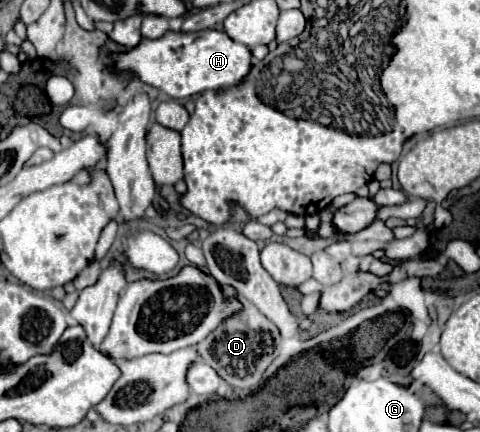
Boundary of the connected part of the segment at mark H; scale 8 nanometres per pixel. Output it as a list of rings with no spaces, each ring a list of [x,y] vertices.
[[[166,32],[156,40],[142,40],[126,54],[112,56],[118,72],[136,72],[142,82],[166,92],[172,98],[190,98],[204,90],[226,90],[240,86],[252,70],[248,46],[234,42],[226,32]]]

